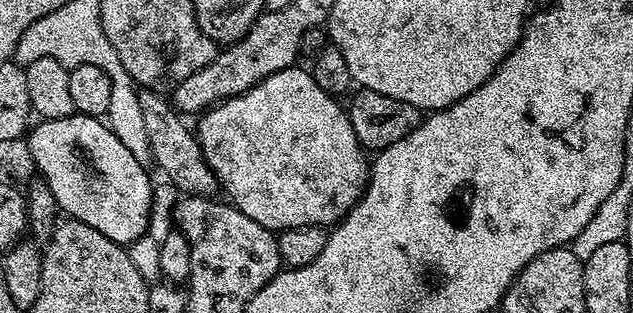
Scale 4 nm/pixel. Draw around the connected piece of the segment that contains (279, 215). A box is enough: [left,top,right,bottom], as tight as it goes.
[194,67,370,230]

